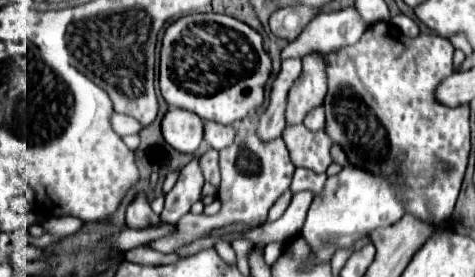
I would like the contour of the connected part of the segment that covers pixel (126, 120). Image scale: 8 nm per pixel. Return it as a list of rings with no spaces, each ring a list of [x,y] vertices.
[[[113,114],[111,122],[113,122],[113,130],[115,130],[119,136],[137,134],[137,132],[141,130],[141,124],[139,124],[135,118],[125,116],[125,114]]]

